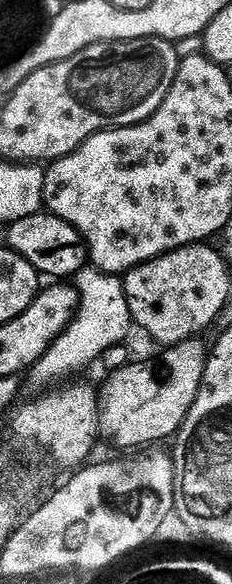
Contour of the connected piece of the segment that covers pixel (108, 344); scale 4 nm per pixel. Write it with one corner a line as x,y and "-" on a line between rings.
88,265
75,276
74,286
80,295
80,304
72,322
51,344
47,353
29,368
26,378
37,391
67,382
66,379
78,374
108,349
120,344
134,329
121,276

